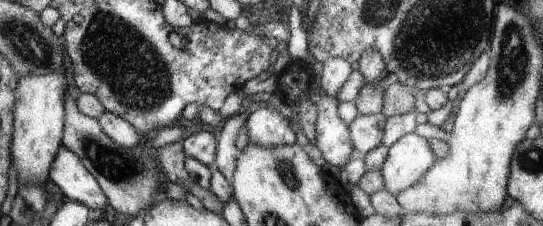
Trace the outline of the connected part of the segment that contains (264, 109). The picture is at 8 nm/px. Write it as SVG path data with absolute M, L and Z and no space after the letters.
M261 104L247 119L250 142L263 146L294 145L297 140L296 129L271 105Z

